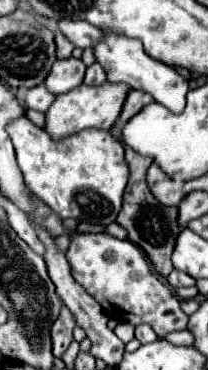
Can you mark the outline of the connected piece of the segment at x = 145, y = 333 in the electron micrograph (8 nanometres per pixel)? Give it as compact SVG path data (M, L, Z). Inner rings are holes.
M140 324L140 326L136 326L136 338L138 338L142 344L148 344L148 342L158 340L156 332L154 332L148 324Z

